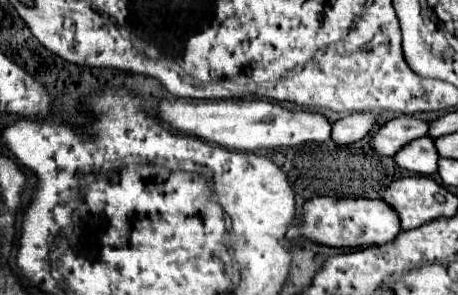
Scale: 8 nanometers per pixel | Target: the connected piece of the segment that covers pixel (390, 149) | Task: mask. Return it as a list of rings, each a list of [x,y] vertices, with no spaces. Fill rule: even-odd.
[[[395,117],[385,121],[371,139],[371,149],[379,155],[389,155],[399,151],[399,147],[407,145],[411,139],[419,139],[427,135],[429,123],[417,117]]]

